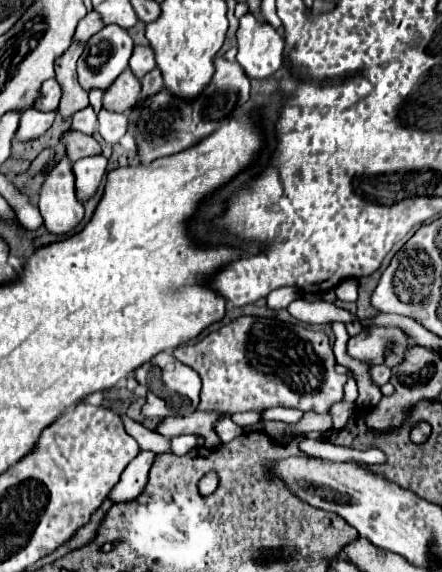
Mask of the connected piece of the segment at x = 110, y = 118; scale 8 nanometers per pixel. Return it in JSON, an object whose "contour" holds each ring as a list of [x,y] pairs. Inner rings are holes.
{"contour":[[[101,109],[99,111],[99,125],[97,133],[105,143],[117,143],[127,133],[127,117],[125,113],[111,113]]]}

